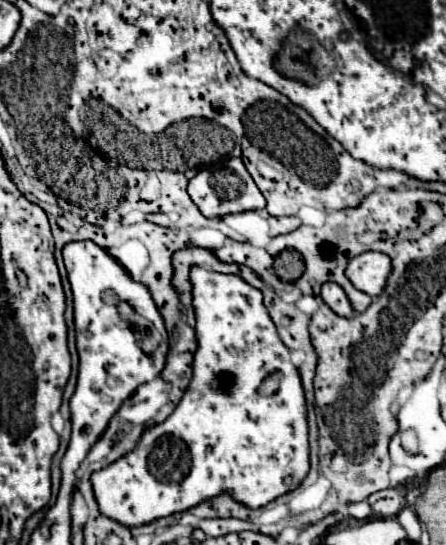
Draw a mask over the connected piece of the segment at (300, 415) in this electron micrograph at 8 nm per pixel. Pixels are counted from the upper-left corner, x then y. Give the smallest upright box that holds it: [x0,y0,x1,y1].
[90,267,310,527]

